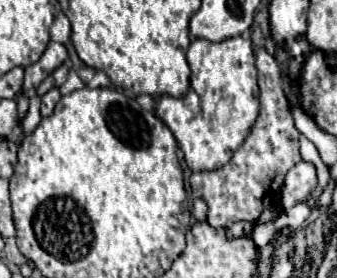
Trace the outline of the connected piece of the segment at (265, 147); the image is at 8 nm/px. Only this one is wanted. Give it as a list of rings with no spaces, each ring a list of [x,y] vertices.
[[[255,49],[255,67],[259,71],[259,103],[261,111],[251,127],[243,145],[233,153],[231,161],[213,171],[197,171],[191,175],[191,191],[195,197],[203,197],[209,205],[207,221],[213,227],[229,227],[235,221],[265,223],[279,213],[279,189],[287,171],[301,161],[299,155],[299,131],[293,125],[293,117],[283,93],[283,79],[279,75],[279,63],[265,49]]]

